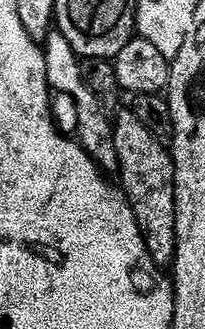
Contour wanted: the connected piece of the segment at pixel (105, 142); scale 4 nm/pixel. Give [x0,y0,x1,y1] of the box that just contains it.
[43,31,117,171]

